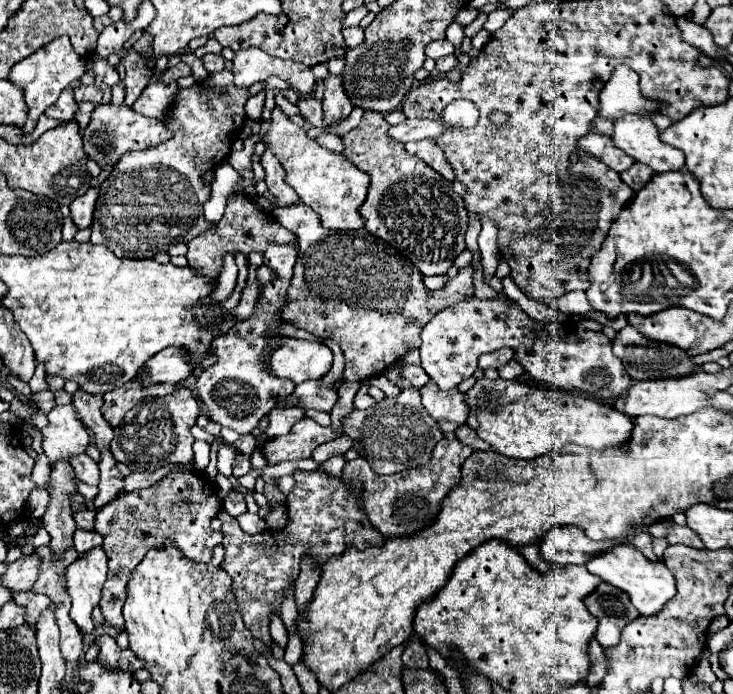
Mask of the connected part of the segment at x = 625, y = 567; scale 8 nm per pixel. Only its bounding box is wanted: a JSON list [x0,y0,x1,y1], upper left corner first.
[585,543,675,615]

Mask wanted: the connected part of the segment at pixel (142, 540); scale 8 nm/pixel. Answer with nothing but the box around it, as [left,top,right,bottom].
[95,469,223,631]

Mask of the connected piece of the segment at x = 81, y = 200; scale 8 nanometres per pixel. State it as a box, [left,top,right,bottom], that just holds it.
[69,185,99,229]

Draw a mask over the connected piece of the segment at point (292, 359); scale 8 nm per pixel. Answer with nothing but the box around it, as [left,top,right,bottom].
[265,337,333,383]

